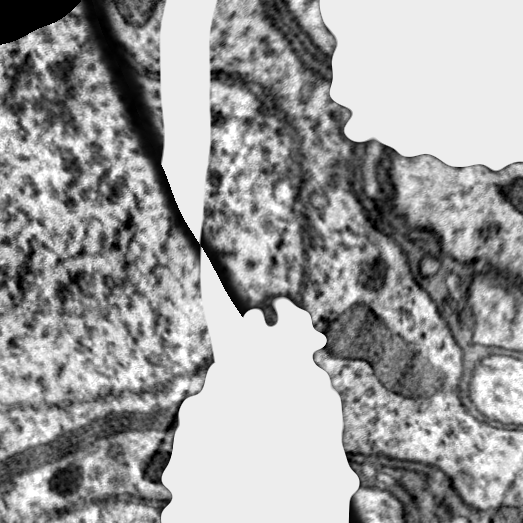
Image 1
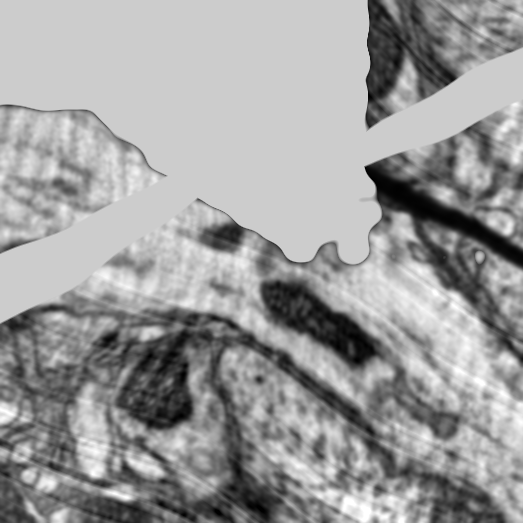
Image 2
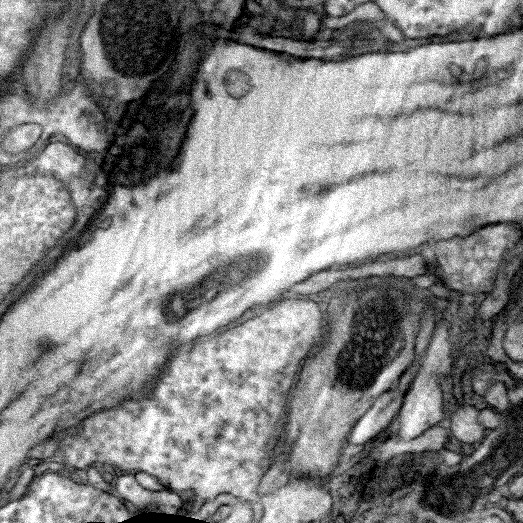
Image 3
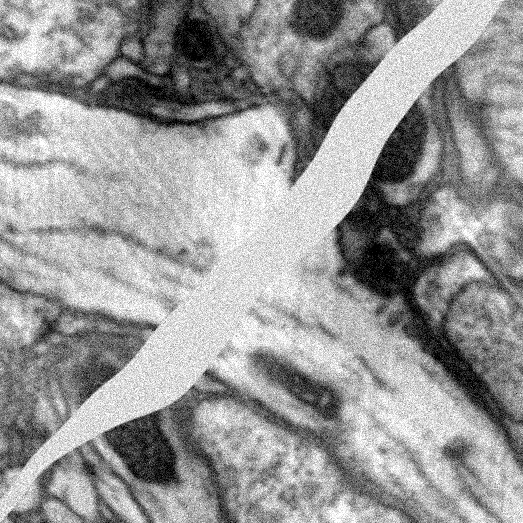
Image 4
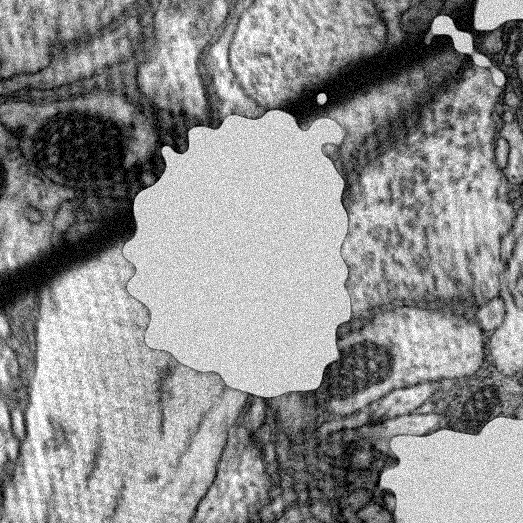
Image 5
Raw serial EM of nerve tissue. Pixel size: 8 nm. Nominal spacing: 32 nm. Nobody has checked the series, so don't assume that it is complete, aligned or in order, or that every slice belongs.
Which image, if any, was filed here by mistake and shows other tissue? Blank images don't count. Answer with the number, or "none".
1

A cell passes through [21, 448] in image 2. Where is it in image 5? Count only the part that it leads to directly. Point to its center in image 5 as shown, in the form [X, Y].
[372, 512]

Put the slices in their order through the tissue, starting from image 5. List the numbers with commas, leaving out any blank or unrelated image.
5, 4, 3, 2

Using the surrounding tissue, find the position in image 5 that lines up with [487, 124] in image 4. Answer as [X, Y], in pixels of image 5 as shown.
[78, 41]

